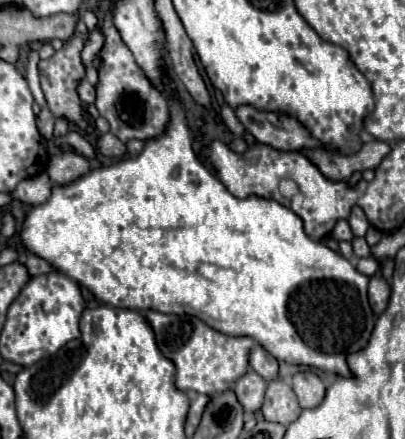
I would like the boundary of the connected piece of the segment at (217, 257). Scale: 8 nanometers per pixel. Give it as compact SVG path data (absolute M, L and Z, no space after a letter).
M173 73L163 75L163 89L167 93L167 103L169 103L169 111L171 111L165 131L159 137L149 139L145 143L145 149L137 157L123 159L109 167L93 169L69 185L53 187L51 197L43 205L37 205L29 211L23 231L21 231L23 245L33 255L47 259L61 273L65 273L73 281L85 285L97 299L101 299L113 307L127 307L127 297L129 297L129 309L139 309L139 311L153 309L153 311L177 313L177 315L187 313L187 315L199 317L201 321L205 321L209 327L213 327L219 333L233 335L233 337L253 337L267 353L275 355L275 359L295 363L295 365L311 365L311 367L319 367L323 371L331 371L335 375L349 377L351 373L349 373L345 357L349 353L355 353L361 347L365 347L365 343L373 331L373 325L375 325L375 315L367 301L369 277L359 273L341 253L335 253L329 247L325 247L323 243L309 239L303 231L303 223L299 223L299 217L291 209L283 207L281 203L277 203L273 199L263 199L257 195L245 197L245 199L237 199L235 195L231 195L223 187L223 183L197 159L197 155L193 151L191 131L187 127L183 103L179 99L179 81Z

